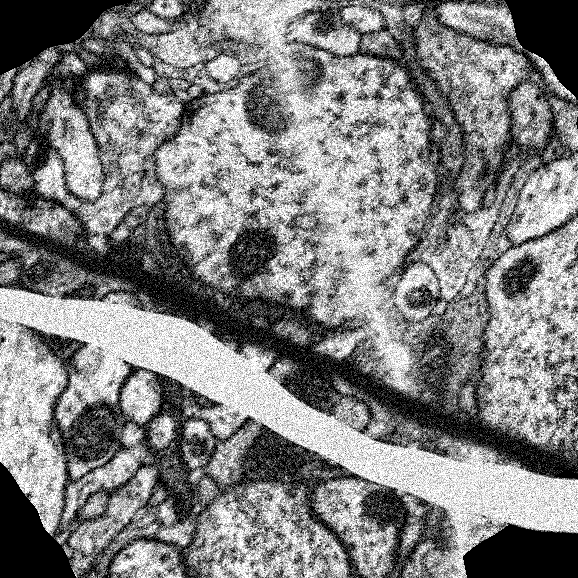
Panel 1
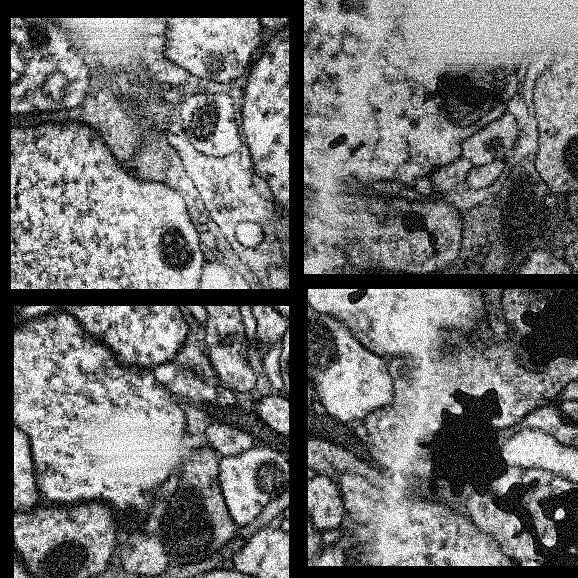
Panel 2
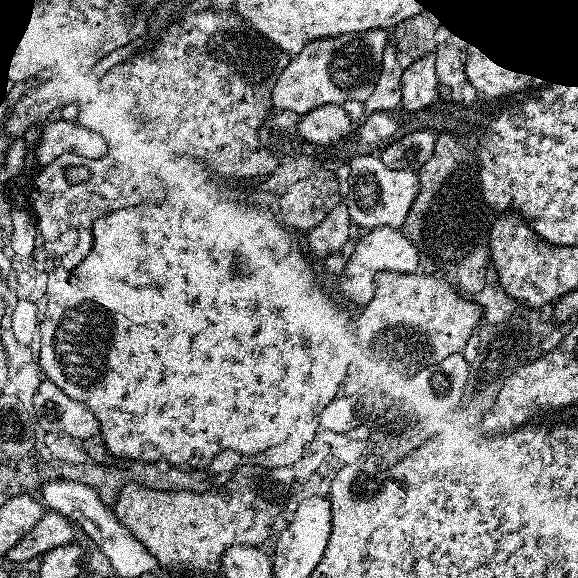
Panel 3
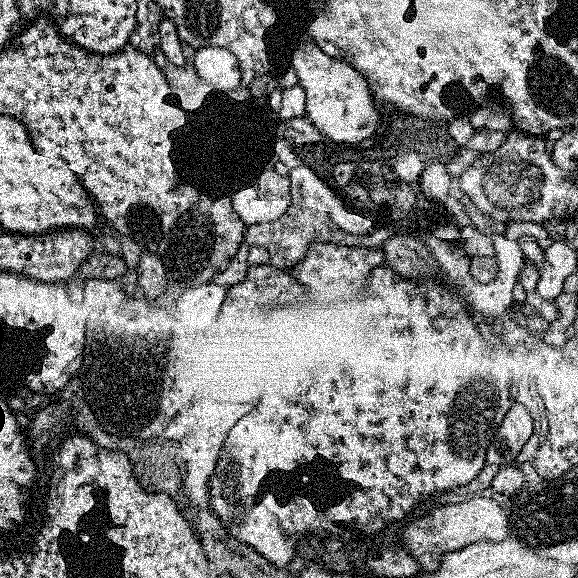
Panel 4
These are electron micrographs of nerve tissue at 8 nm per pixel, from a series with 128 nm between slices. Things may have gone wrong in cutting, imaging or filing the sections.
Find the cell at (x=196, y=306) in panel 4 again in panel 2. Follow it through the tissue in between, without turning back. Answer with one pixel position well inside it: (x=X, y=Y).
(x=163, y=70)

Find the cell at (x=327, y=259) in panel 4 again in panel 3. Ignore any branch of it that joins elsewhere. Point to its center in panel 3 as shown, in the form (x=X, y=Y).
(x=383, y=250)

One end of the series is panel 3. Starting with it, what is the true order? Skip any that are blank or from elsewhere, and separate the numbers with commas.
3, 1, 2, 4

